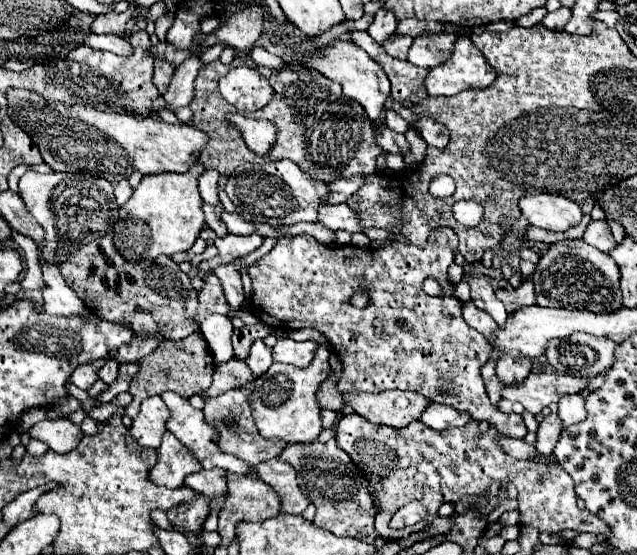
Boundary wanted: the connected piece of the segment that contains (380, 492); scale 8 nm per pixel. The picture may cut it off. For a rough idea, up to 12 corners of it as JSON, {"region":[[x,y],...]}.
{"region":[[352,413],[336,441],[362,469],[376,531],[406,503],[518,487],[520,525],[610,537],[570,475],[500,451],[494,427],[392,429]]}

